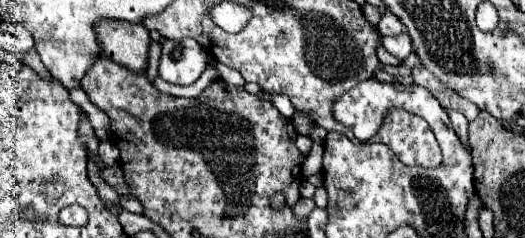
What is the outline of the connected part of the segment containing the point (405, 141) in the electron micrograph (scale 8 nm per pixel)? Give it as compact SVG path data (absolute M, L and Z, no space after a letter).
M406 111L388 113L380 131L368 142L388 145L404 165L438 167L442 161L438 141L426 121Z

